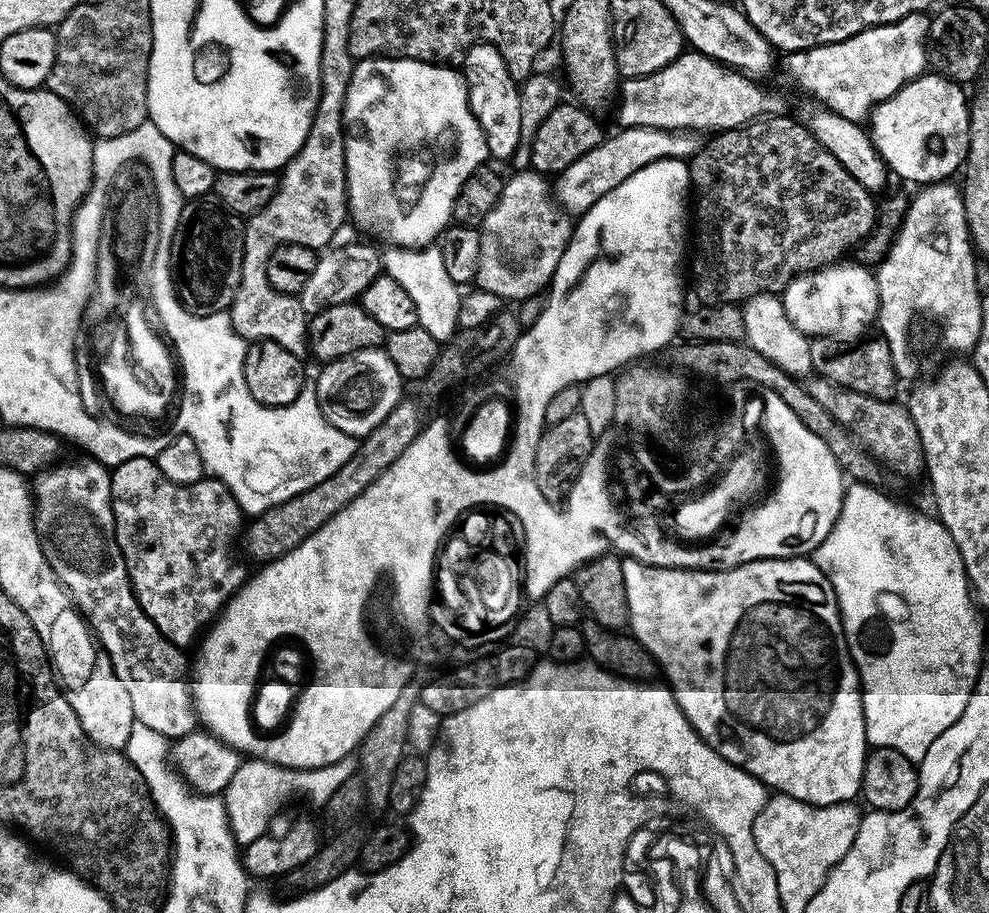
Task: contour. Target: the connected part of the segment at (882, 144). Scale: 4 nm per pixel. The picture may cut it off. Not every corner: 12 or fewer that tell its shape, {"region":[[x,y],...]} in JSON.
{"region":[[917,76],[870,113],[893,177],[939,184],[963,169],[970,96]]}

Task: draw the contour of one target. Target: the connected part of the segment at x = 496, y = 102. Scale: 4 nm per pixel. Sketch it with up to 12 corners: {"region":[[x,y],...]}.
{"region":[[491,42],[463,53],[468,101],[494,161],[522,134],[520,88]]}

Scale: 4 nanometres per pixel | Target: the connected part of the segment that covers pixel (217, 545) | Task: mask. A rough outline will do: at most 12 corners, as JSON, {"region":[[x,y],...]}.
{"region":[[111,469],[138,602],[191,649],[250,575],[221,480]]}

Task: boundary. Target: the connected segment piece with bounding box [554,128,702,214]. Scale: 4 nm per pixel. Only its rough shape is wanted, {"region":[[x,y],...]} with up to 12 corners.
{"region":[[620,128],[554,180],[583,214],[635,171],[691,158],[695,131]]}

